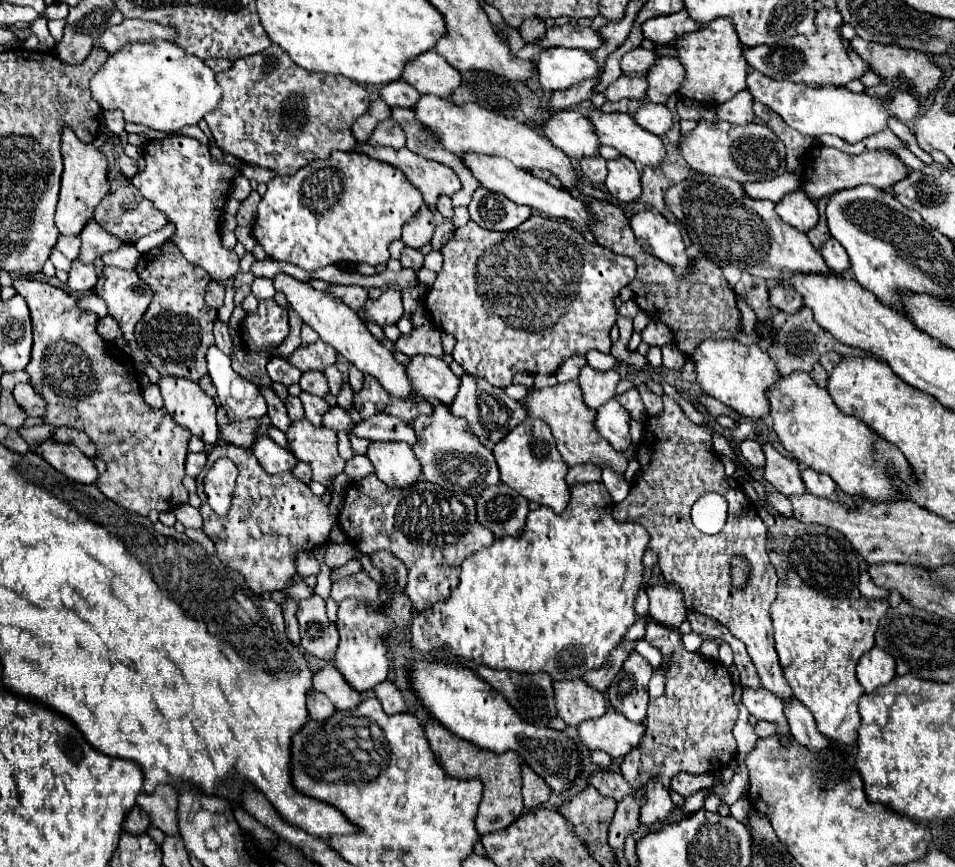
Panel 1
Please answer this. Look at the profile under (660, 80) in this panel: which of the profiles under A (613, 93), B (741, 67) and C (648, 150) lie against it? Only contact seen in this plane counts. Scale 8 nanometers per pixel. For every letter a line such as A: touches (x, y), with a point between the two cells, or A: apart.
A: touches (647, 87)
B: touches (683, 76)
C: apart

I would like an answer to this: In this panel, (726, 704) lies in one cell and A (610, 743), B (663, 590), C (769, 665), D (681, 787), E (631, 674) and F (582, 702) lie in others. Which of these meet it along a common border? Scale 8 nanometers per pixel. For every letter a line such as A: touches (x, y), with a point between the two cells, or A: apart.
A: touches (637, 744)
B: touches (660, 623)
C: apart
D: touches (689, 773)
E: touches (646, 711)
F: apart

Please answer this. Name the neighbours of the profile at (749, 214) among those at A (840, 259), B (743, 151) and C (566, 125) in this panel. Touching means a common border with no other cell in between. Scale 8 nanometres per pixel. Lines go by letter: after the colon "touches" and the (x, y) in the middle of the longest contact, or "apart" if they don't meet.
A: touches (826, 263)
B: touches (721, 176)
C: apart

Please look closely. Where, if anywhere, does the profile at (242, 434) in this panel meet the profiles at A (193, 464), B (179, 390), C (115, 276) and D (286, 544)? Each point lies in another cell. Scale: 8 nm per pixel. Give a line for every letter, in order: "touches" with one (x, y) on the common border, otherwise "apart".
A: apart
B: touches (217, 422)
C: apart
D: touches (239, 446)

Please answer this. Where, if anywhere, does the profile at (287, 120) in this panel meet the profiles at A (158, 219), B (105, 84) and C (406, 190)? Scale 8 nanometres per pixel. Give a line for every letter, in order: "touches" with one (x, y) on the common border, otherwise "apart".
A: apart
B: touches (220, 97)
C: touches (316, 159)

